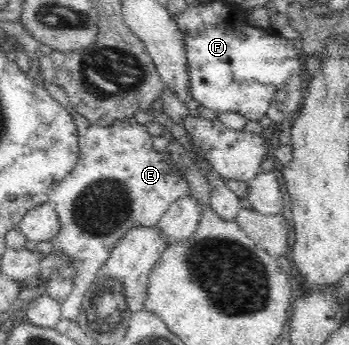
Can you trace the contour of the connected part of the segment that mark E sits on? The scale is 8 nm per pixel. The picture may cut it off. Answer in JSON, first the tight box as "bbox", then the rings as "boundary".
{"bbox":[42,81,190,321],"boundary":[[[44,81],[42,86],[69,111],[76,122],[79,137],[80,155],[75,168],[60,183],[53,185],[49,193],[49,200],[55,205],[60,220],[60,231],[50,242],[54,251],[64,253],[67,261],[76,268],[73,290],[61,301],[61,314],[66,319],[77,321],[85,293],[109,258],[115,243],[129,229],[157,225],[170,205],[180,197],[190,196],[190,184],[173,163],[172,156],[166,150],[160,152],[154,148],[152,135],[146,130],[146,124],[138,122],[136,118],[114,121],[108,126],[94,124],[75,110],[63,87],[49,81]]]}

